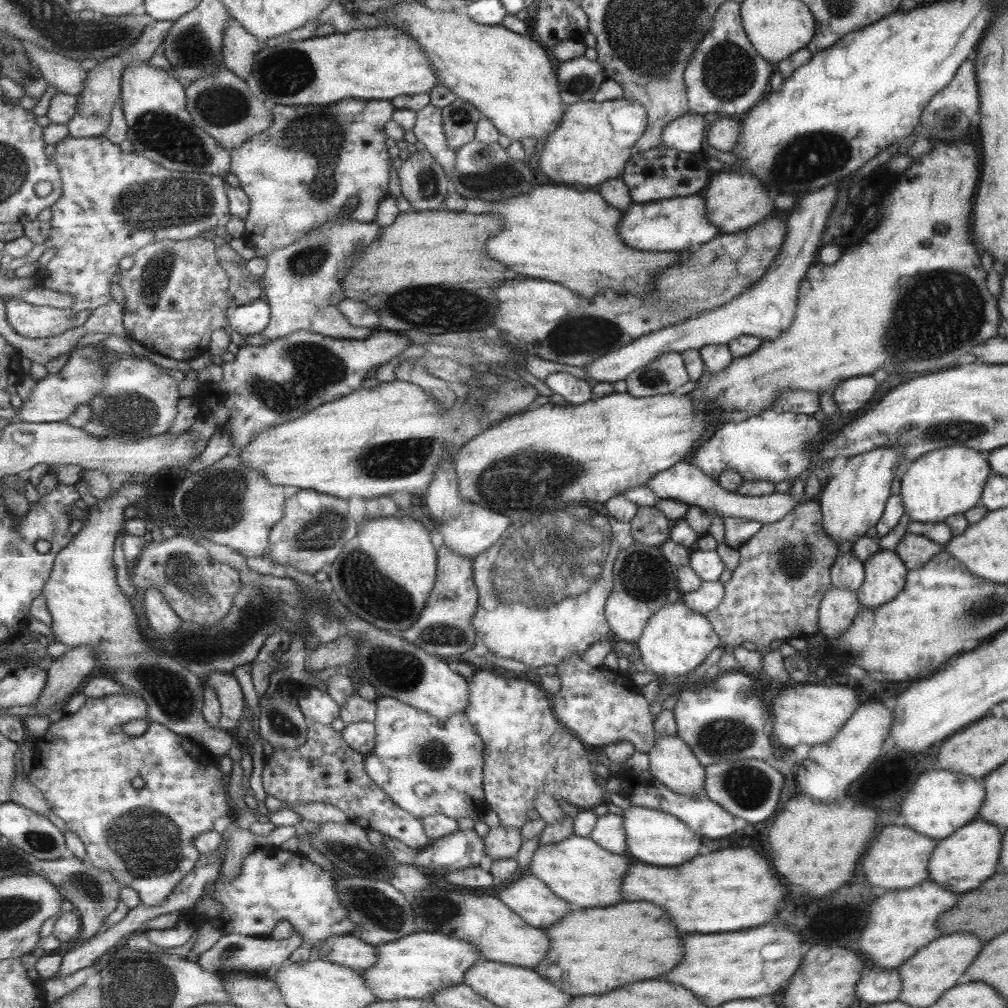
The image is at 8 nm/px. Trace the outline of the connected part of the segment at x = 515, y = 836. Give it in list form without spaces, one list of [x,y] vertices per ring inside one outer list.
[[[504,824],[492,827],[485,836],[487,853],[493,860],[517,857],[526,841],[522,830],[522,827],[508,827]]]

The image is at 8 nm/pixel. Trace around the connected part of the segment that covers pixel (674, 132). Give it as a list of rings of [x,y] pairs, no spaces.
[[[684,114],[664,127],[661,144],[686,153],[704,152],[708,126],[704,115]]]

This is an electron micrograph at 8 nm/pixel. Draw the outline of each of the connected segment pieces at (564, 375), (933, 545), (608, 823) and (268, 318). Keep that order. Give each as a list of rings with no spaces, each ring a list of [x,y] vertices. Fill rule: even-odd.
[[[553,372],[545,379],[554,393],[557,393],[560,400],[566,403],[584,404],[594,396],[592,386],[586,379],[580,380],[570,372]]]
[[[906,534],[896,546],[895,552],[908,570],[922,568],[934,555],[944,551],[944,546],[924,535]]]
[[[613,813],[599,816],[598,826],[591,832],[590,838],[610,852],[626,854],[624,818]]]
[[[267,298],[233,308],[229,314],[234,331],[250,335],[262,334],[272,322],[272,305]]]

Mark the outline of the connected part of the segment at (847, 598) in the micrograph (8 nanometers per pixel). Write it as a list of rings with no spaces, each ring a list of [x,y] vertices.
[[[833,587],[824,595],[819,608],[819,631],[826,640],[840,637],[860,607],[856,591]]]

